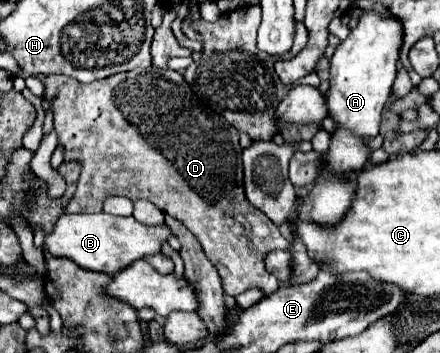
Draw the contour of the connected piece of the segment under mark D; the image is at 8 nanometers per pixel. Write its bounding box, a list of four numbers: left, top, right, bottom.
[44,67,290,297]

